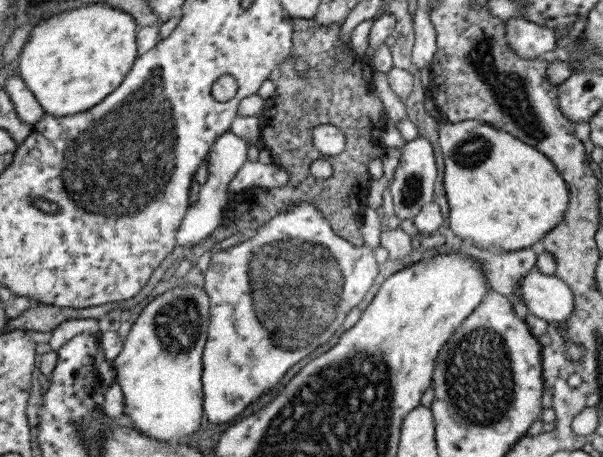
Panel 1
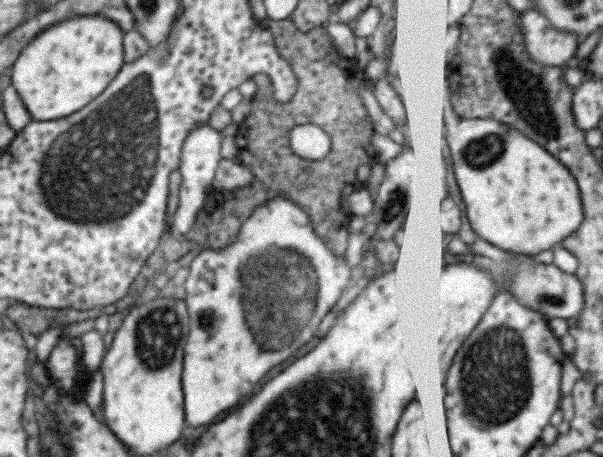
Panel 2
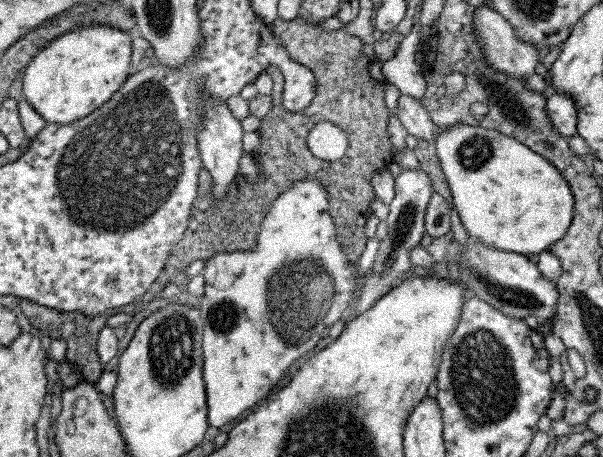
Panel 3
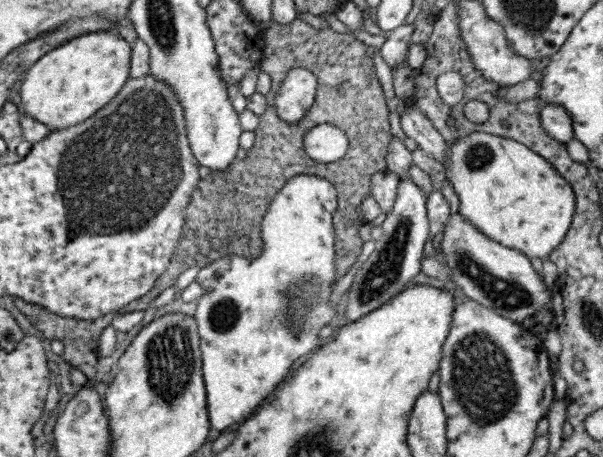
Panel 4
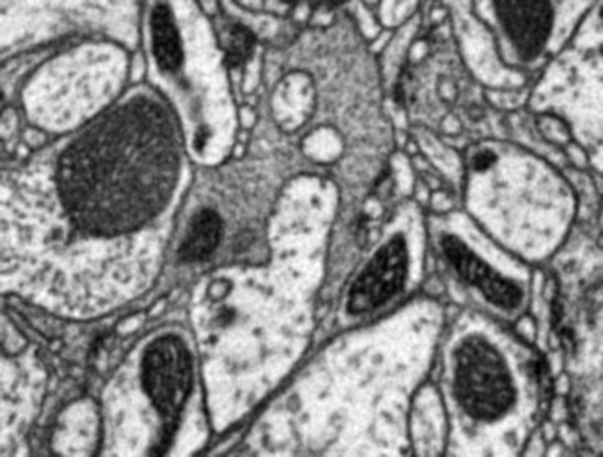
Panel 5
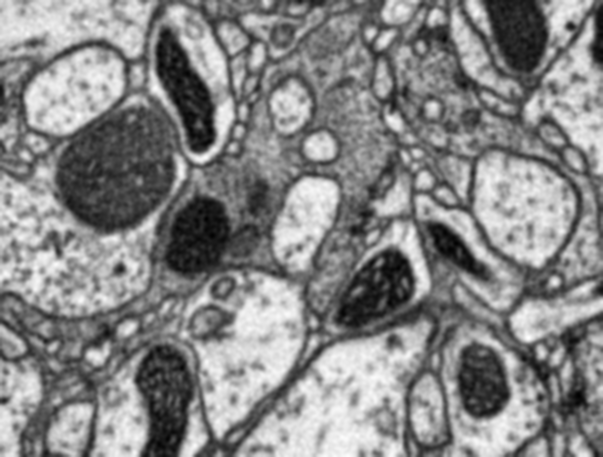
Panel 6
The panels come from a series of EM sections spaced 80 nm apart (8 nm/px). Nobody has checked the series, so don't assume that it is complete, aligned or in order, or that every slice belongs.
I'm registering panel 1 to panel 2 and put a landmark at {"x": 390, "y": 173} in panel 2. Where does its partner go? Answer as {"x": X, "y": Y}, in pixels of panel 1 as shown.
{"x": 403, "y": 172}

